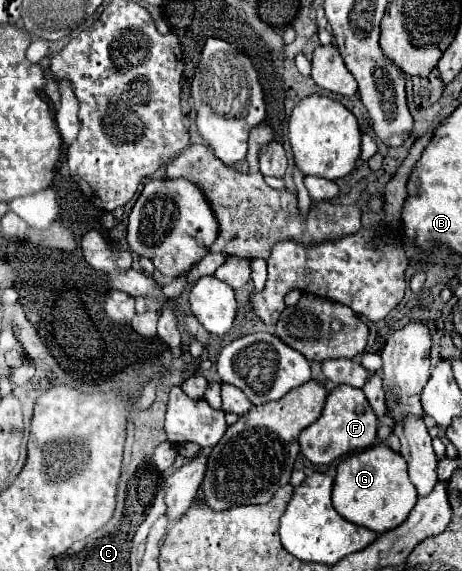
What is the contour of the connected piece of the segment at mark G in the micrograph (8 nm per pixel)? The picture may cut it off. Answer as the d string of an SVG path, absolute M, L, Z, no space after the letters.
M376 443L366 451L350 455L338 465L332 503L346 521L374 533L384 533L398 527L408 517L410 509L416 505L416 489L408 477L402 455L394 453L384 443Z

